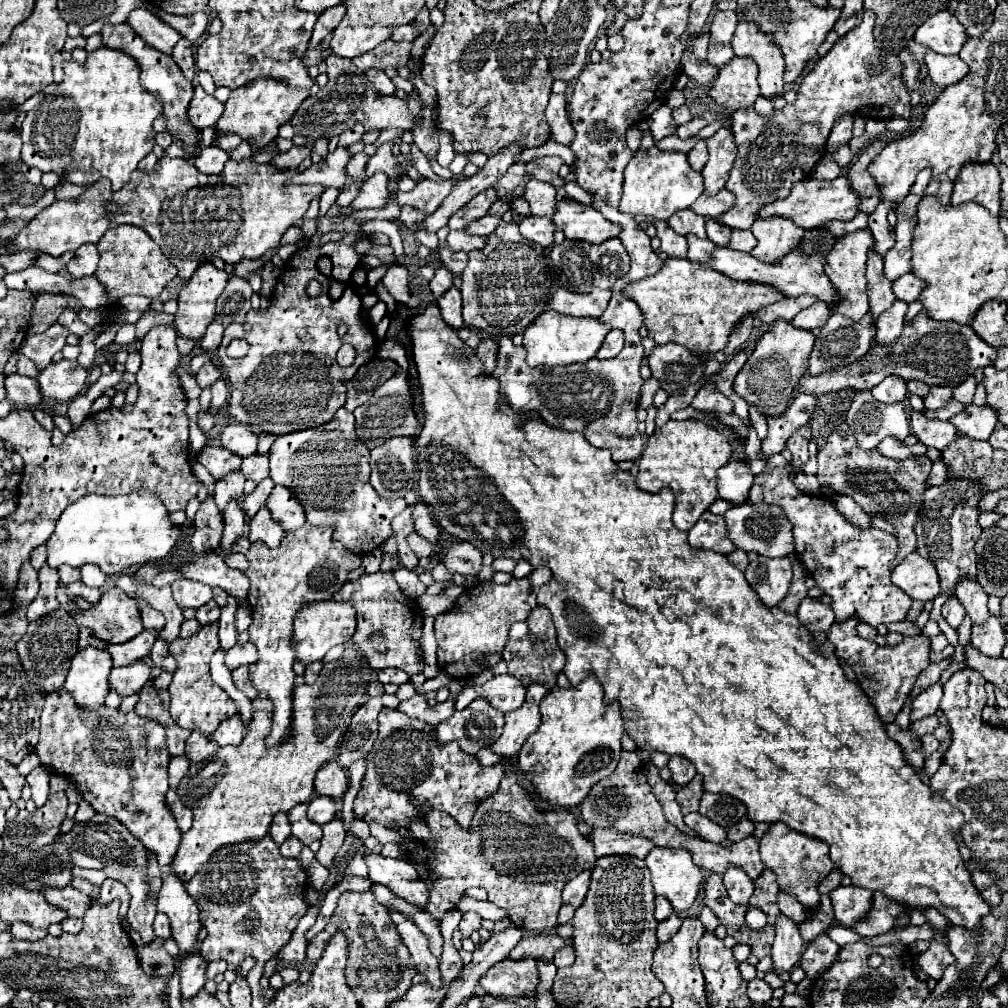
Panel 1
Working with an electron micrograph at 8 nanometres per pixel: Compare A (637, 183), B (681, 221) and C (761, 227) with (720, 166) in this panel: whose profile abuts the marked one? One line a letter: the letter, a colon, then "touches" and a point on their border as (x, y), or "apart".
A: touches (702, 181)
B: apart
C: apart

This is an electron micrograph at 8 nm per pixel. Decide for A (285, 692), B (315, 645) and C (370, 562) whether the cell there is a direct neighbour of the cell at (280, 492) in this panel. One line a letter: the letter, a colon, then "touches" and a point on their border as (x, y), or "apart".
A: touches (296, 529)
B: apart
C: apart

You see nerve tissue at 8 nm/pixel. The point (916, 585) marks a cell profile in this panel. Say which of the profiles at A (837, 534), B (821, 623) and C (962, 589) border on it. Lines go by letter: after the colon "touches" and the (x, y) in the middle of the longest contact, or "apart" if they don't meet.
A: touches (899, 587)
B: apart
C: apart

